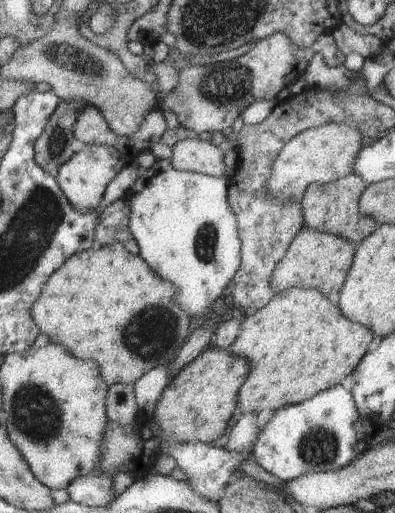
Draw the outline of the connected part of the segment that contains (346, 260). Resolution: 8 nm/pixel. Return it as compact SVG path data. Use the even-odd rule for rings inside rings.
M305 227L275 271L273 285L276 295L292 288L322 289L324 295L332 295L334 291L340 293L348 279L348 271L354 265L356 245L348 238Z

